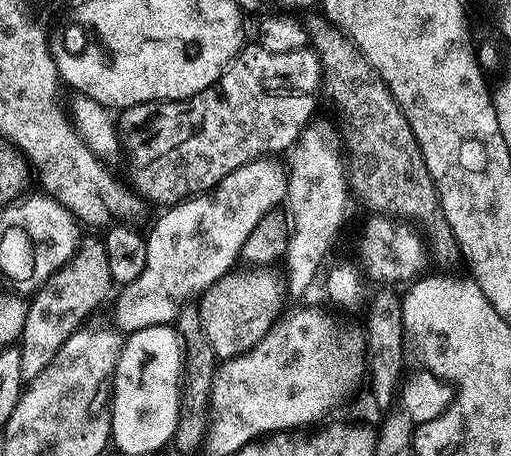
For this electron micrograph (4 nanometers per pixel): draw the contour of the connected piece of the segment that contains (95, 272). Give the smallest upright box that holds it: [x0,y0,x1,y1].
[18,237,114,379]

